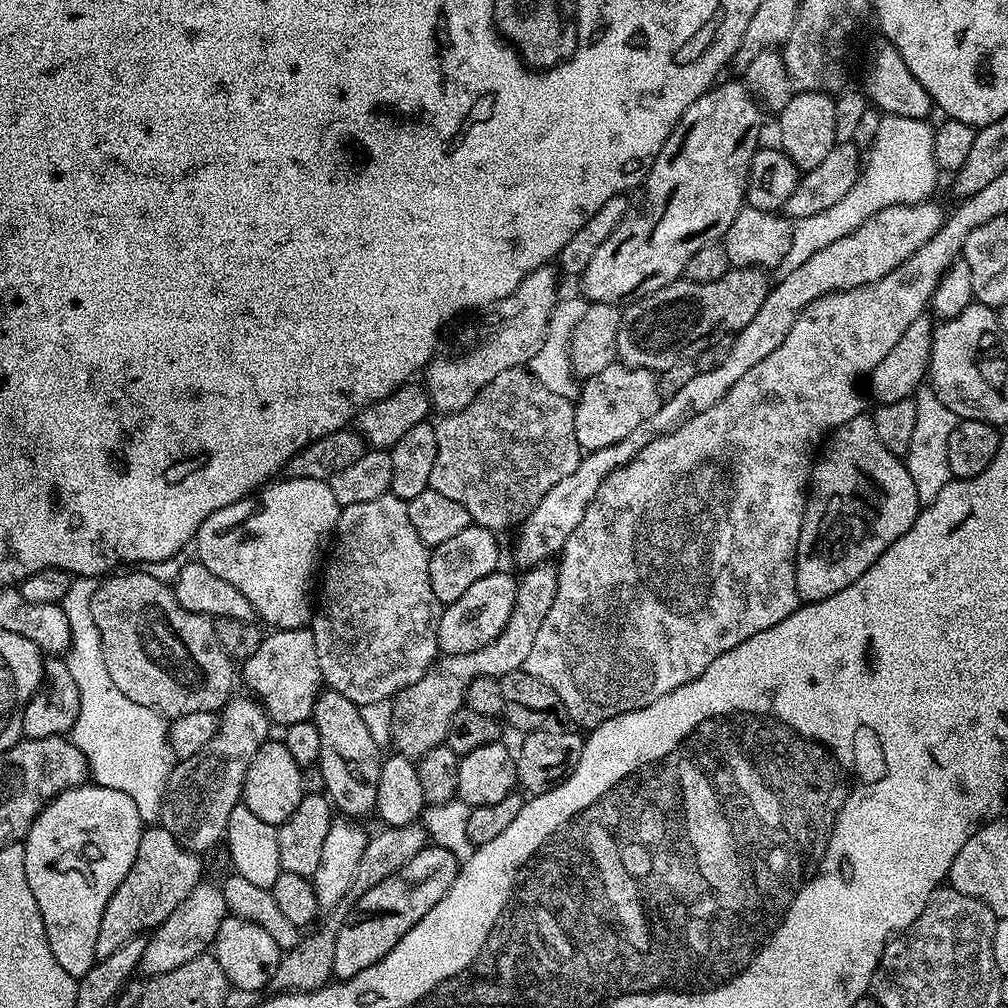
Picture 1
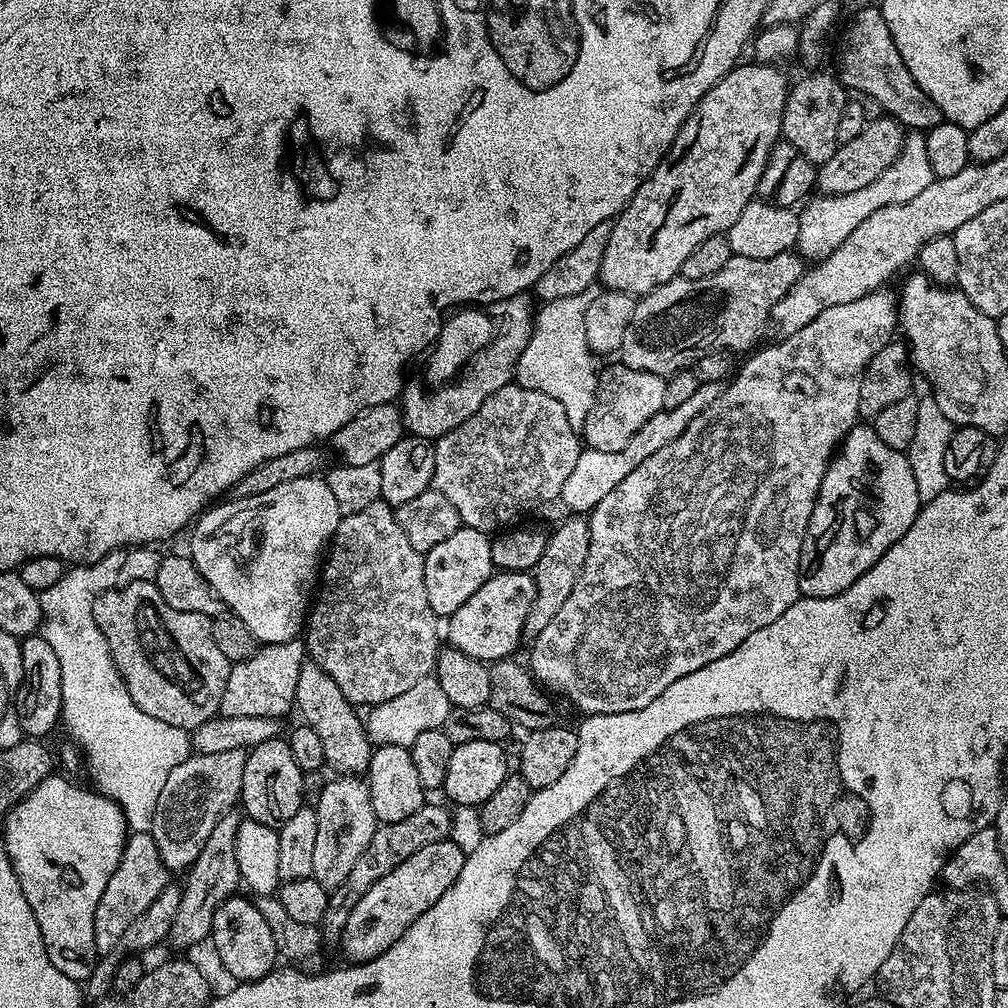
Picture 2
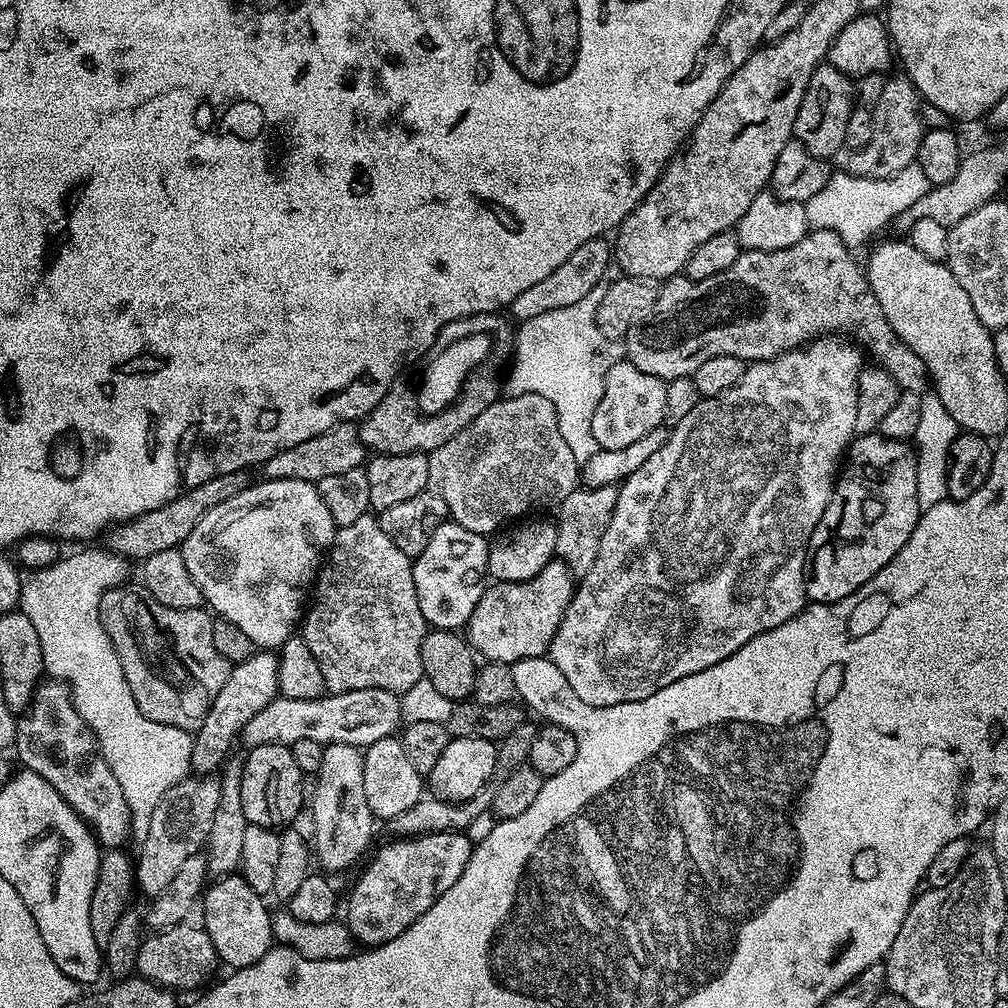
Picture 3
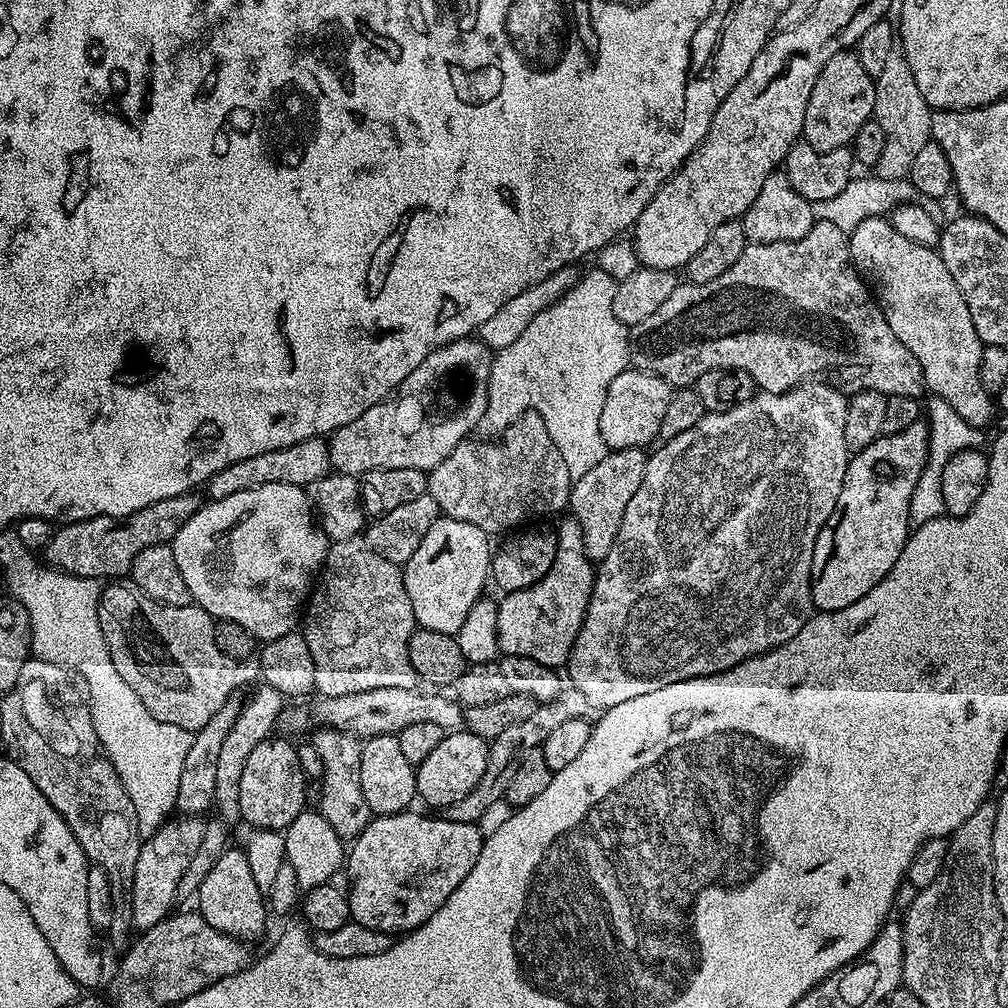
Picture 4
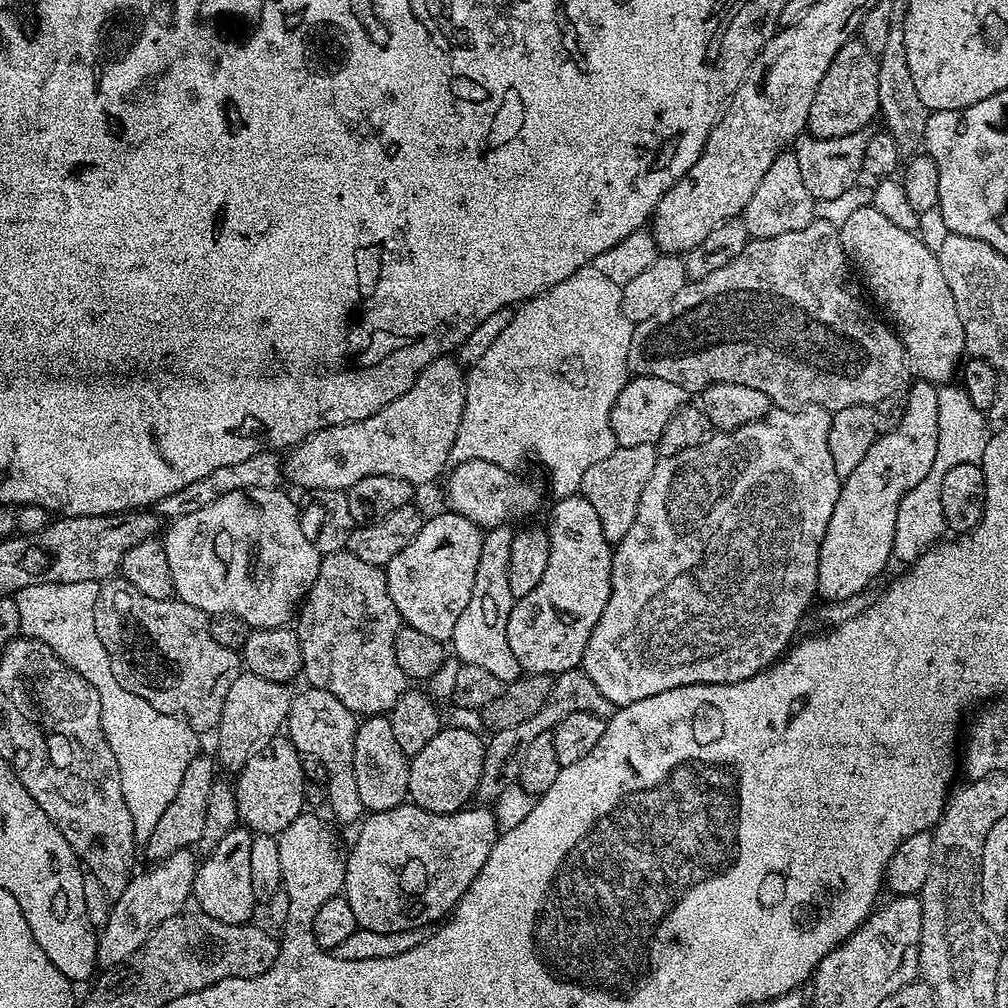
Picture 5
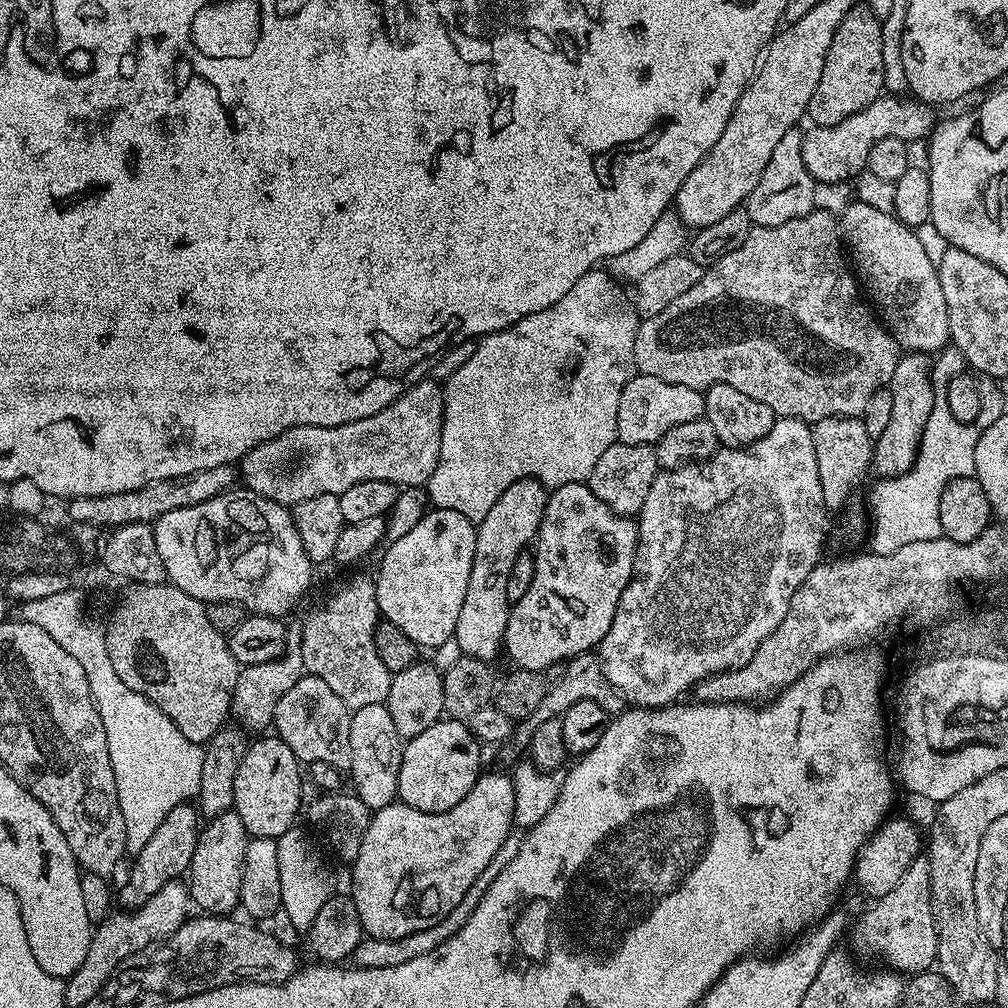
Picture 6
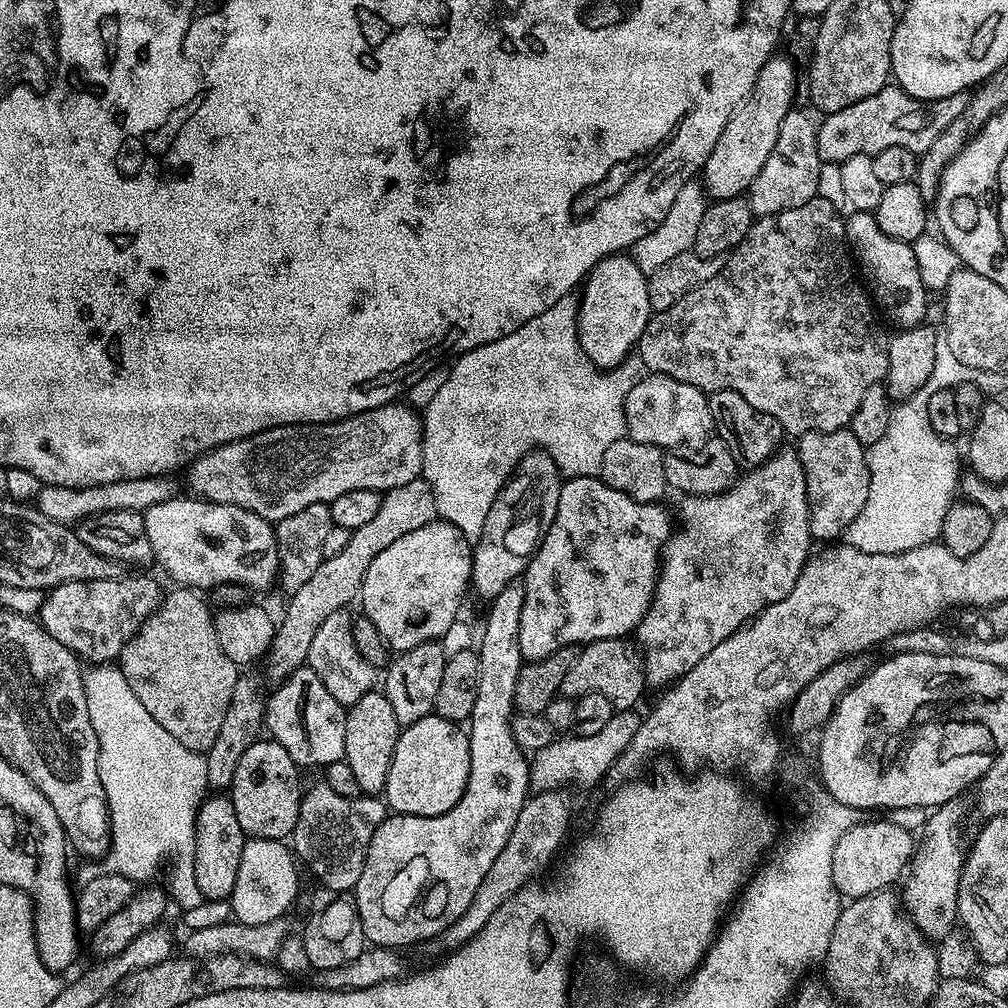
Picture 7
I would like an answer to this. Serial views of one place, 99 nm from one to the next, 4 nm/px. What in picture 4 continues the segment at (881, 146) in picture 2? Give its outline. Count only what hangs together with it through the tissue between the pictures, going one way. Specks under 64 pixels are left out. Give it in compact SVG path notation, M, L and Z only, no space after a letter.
M899 41L890 48L882 73L874 79L876 86L873 119L876 119L887 133L886 147L876 163L874 174L884 181L903 180L914 164L915 156L923 146L931 143L933 109L922 96L906 59L905 48Z

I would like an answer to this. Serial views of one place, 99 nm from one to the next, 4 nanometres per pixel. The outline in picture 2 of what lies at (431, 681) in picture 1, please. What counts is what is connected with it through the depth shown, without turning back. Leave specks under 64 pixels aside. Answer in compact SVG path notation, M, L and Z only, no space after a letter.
M568 518L556 529L551 529L546 550L542 558L538 558L534 571L531 573L536 583L536 601L524 623L524 636L534 638L542 630L546 630L546 622L558 614L558 610L570 598L570 590L574 590L574 582L586 562L586 554L590 548L590 530L587 519Z

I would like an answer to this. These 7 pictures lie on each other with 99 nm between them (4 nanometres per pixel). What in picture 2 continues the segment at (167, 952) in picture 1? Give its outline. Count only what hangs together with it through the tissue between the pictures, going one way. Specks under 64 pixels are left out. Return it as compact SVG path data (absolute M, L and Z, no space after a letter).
M236 810L218 818L210 838L206 838L206 843L202 845L202 854L198 854L191 868L187 869L185 876L188 877L182 880L182 903L178 906L178 915L174 918L174 926L168 935L168 940L174 947L192 948L203 940L205 943L211 937L214 914L218 906L222 906L222 902L226 902L231 896L237 895L242 884L236 849L236 835L241 819L241 813Z

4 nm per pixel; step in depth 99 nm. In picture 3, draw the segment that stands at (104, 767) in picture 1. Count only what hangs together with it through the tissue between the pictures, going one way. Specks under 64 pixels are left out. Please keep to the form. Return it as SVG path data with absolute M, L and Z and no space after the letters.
M103 549L94 552L76 552L73 556L61 555L58 562L45 568L31 569L21 579L18 608L26 614L26 618L30 618L38 634L38 642L42 642L45 673L49 677L66 682L72 689L72 701L78 714L84 719L88 729L95 734L101 754L106 758L110 770L114 770L114 778L118 778L122 794L126 794L126 802L132 815L132 836L141 841L146 838L146 830L150 830L154 806L162 802L166 790L170 790L178 782L189 779L192 772L190 754L193 733L178 726L154 722L146 718L142 710L138 710L138 702L134 702L134 694L130 694L126 674L122 674L122 662L118 662L118 654L100 621L102 594L109 588L127 581L124 579L128 576L128 567L130 564L125 557Z

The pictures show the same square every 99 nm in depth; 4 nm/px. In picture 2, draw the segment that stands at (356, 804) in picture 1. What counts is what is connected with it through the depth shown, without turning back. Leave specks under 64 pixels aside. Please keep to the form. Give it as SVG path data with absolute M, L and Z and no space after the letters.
M306 662L298 674L298 690L295 707L300 708L303 723L308 724L322 738L326 750L326 765L336 774L367 773L374 745L368 740L365 721L356 717L357 709L348 701L346 694L338 690L338 682L322 670L322 666Z

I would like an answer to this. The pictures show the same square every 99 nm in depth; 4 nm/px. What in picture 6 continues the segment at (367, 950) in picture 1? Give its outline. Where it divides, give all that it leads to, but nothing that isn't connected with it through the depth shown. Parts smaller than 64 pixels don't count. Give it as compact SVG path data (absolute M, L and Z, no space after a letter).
M488 772L476 779L476 785L470 790L470 794L466 794L466 798L462 798L462 802L458 802L458 806L454 806L445 812L423 812L422 810L414 810L409 804L395 803L385 808L377 808L371 813L368 829L362 838L362 847L358 849L358 858L351 861L352 868L352 889L350 895L354 906L358 910L358 918L362 922L365 933L371 938L406 938L406 934L415 934L418 930L430 930L430 926L435 926L437 922L442 922L442 918L446 918L446 914L450 914L450 910L454 910L454 906L458 906L462 902L462 898L466 898L466 894L470 890L470 886L474 886L474 882L480 878L486 870L486 866L490 866L490 862L494 858L494 854L498 854L498 850L506 842L508 836L513 835L514 825L514 786L512 785L511 775L500 772Z

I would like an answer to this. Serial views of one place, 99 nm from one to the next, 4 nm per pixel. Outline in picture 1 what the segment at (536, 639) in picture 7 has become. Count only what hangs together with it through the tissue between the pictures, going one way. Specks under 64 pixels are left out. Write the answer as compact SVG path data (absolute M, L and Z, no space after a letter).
M497 570L491 572L486 578L478 578L462 598L458 598L453 604L447 605L441 611L438 622L438 642L440 652L445 656L457 656L458 654L470 654L474 650L482 650L502 630L506 630L506 624L510 622L510 614L514 610L516 601L516 586L518 580L508 572Z

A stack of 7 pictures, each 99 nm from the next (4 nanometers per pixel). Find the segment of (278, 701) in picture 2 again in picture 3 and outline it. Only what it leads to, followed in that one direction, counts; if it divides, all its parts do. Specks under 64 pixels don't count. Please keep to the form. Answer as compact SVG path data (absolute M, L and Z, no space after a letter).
M257 650L250 658L246 658L246 662L235 665L229 671L226 678L226 686L222 686L222 690L218 690L218 698L214 698L214 702L210 706L210 714L206 714L206 718L202 722L202 726L196 729L192 738L192 753L190 754L190 762L192 763L192 772L196 774L212 774L212 772L221 767L225 763L228 751L232 748L232 739L239 737L244 731L246 722L250 722L250 718L254 718L254 714L258 714L258 710L266 710L266 706L270 706L270 702L275 700L280 687L278 686L278 656L272 650Z

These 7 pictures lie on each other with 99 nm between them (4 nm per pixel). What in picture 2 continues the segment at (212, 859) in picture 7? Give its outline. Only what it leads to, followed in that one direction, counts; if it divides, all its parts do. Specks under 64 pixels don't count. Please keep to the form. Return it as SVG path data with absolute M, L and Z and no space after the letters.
M247 895L231 896L214 914L210 945L216 951L220 964L233 976L233 981L247 982L270 974L277 967L278 953L270 925L262 918L262 910Z

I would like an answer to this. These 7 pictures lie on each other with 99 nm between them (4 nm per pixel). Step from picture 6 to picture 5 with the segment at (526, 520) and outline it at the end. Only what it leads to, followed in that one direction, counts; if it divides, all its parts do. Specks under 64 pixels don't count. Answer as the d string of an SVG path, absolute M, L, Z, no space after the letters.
M508 526L490 528L483 533L482 554L478 554L478 574L474 574L474 590L470 594L470 602L466 602L466 610L462 610L458 623L454 625L450 641L451 651L452 648L456 651L460 664L482 666L501 682L518 680L522 675L518 658L514 658L514 650L510 650L506 638L506 622L514 603L508 577L512 534L513 529Z

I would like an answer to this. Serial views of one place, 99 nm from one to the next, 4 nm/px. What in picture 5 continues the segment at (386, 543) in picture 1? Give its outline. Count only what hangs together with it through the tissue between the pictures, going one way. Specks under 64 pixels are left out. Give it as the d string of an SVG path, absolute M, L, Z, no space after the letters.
M347 550L321 555L318 578L314 578L314 586L299 605L298 619L294 624L302 646L303 679L308 679L311 687L334 694L342 706L357 714L391 713L400 695L410 688L408 677L402 674L394 658L394 638L401 626L394 598L390 598L388 578L381 565L362 562L362 558Z

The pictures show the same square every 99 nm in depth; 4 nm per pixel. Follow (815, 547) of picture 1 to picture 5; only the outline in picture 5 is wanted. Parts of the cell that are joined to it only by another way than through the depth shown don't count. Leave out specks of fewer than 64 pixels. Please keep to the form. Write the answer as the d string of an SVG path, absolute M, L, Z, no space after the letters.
M917 379L909 387L904 402L902 422L894 426L894 430L877 435L875 442L866 450L866 458L858 462L856 469L849 476L843 477L838 502L834 506L834 514L830 514L830 522L826 526L826 534L822 538L822 546L818 554L818 578L816 591L819 599L848 600L859 592L864 592L884 572L888 560L893 559L894 522L898 518L898 506L902 498L926 474L930 474L930 466L934 466L934 454L938 454L938 394L937 385L929 380Z

